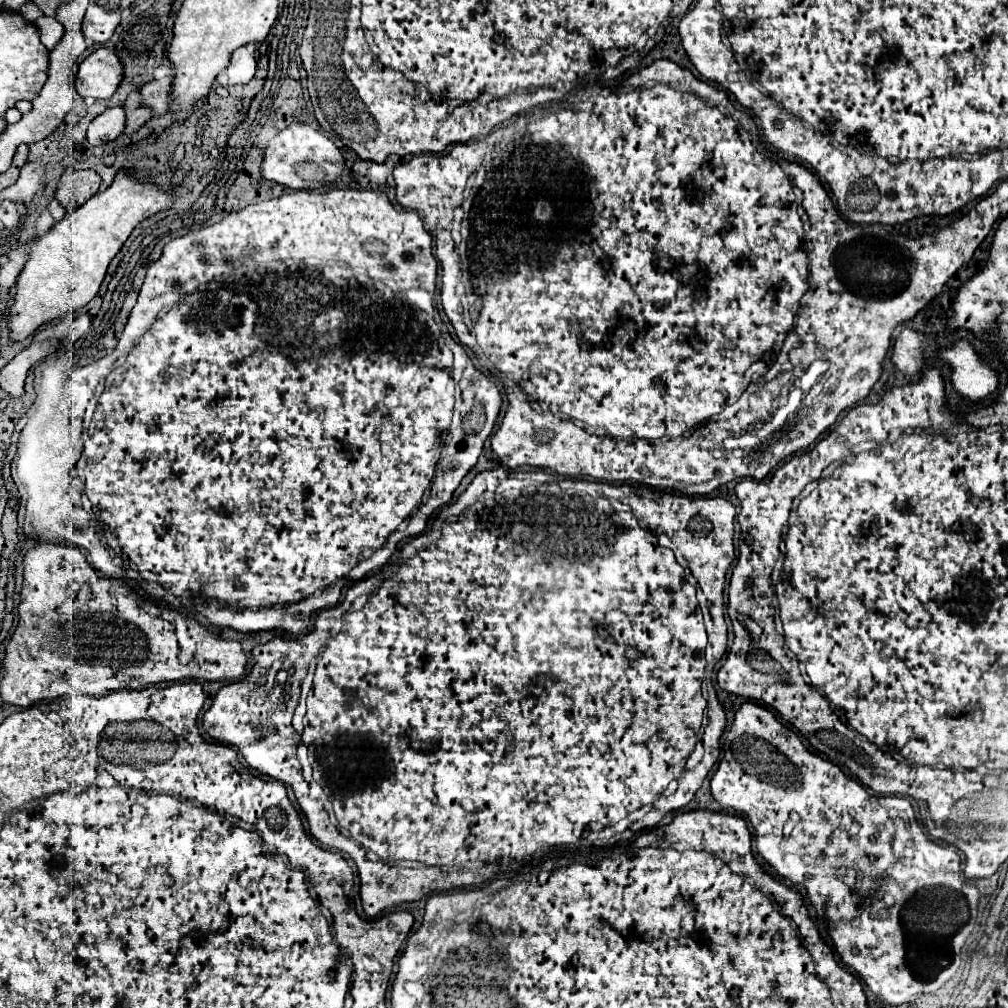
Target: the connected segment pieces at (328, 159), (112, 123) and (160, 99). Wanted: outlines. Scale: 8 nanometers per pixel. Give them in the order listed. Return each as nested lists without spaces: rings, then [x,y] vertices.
[[[291,123],[279,131],[265,147],[261,175],[267,181],[291,187],[291,189],[327,189],[335,177],[343,171],[343,157],[339,149],[323,133],[307,123]]]
[[[111,107],[91,121],[91,125],[87,129],[87,143],[91,147],[105,145],[105,143],[113,141],[117,135],[121,135],[123,127],[125,127],[123,107]]]
[[[163,77],[159,81],[149,81],[145,83],[139,93],[141,93],[141,105],[149,107],[153,117],[161,117],[169,109],[169,91],[171,91],[171,79],[173,77]]]

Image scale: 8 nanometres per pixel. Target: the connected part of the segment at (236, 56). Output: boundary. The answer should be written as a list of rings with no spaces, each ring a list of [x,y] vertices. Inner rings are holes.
[[[249,43],[237,51],[233,51],[229,67],[227,67],[227,85],[245,85],[255,75],[255,51],[257,45]]]

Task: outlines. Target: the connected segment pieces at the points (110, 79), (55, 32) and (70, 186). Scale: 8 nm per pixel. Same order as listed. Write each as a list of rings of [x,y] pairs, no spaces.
[[[99,47],[78,66],[75,89],[81,97],[109,99],[123,79],[123,65],[115,49]]]
[[[41,17],[41,19],[37,19],[37,23],[33,23],[35,27],[37,27],[37,31],[39,31],[39,37],[41,37],[41,43],[47,47],[47,49],[53,49],[57,43],[59,43],[59,39],[63,37],[63,27],[61,27],[61,23],[57,21],[57,19],[53,19],[53,17]]]
[[[69,169],[59,181],[55,197],[61,201],[61,205],[67,211],[73,211],[81,207],[85,201],[89,201],[89,197],[93,197],[99,191],[99,185],[101,185],[101,177],[95,171]]]

